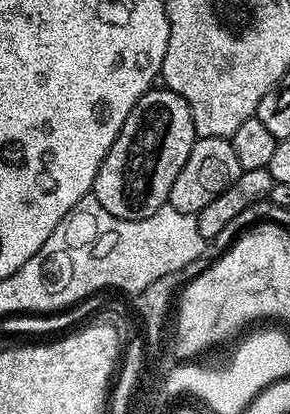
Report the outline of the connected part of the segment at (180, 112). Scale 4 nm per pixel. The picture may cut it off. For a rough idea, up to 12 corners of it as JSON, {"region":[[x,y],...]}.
{"region":[[149,89],[93,181],[116,218],[168,203],[198,139],[187,100]]}

